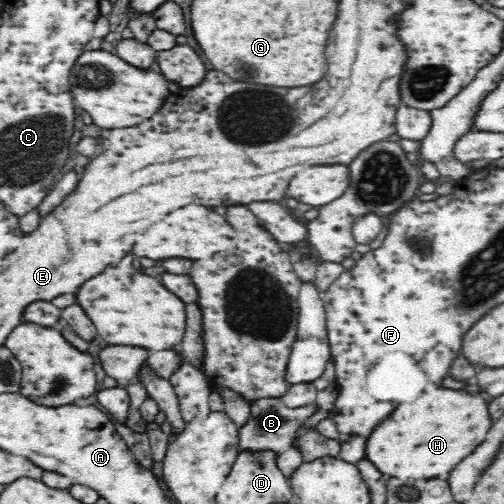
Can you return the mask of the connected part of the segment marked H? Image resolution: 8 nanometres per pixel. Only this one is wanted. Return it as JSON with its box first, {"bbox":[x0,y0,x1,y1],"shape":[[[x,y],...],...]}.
{"bbox":[366,388,492,479],"shape":[[[440,388],[440,396],[422,404],[400,404],[366,442],[366,458],[382,472],[394,478],[436,479],[448,474],[474,448],[486,440],[492,420],[487,403],[482,398],[466,394],[462,389]]]}

